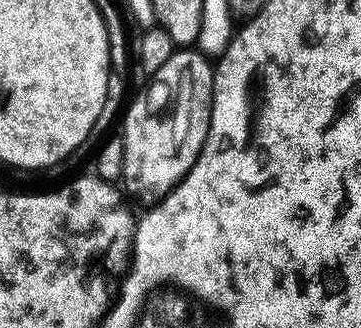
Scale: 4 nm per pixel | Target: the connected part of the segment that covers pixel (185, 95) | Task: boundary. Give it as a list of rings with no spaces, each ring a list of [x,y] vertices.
[[[179,48],[158,72],[150,75],[148,82],[151,83],[132,100],[131,107],[129,102],[127,115],[126,110],[122,115],[125,164],[121,186],[137,201],[154,204],[178,186],[199,158],[211,127],[215,72],[208,55],[195,48]]]

